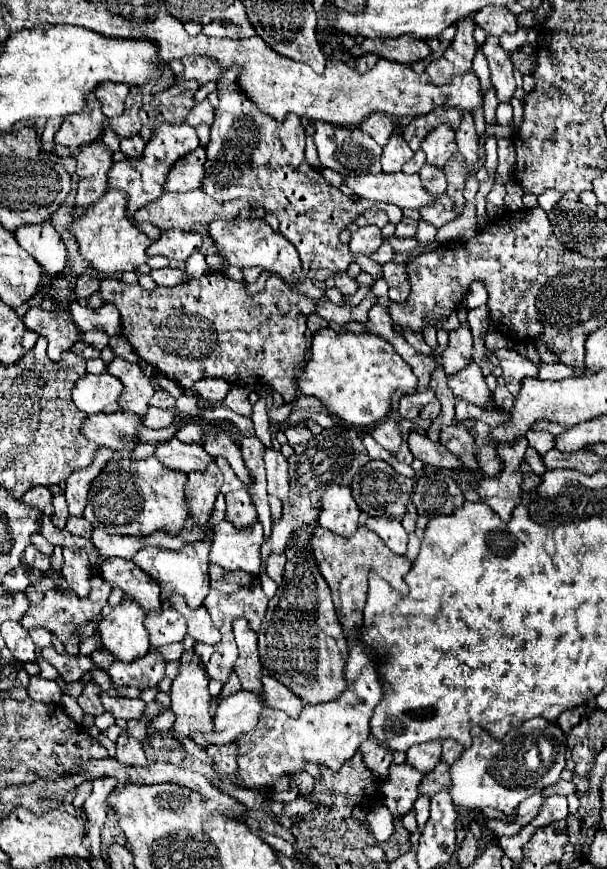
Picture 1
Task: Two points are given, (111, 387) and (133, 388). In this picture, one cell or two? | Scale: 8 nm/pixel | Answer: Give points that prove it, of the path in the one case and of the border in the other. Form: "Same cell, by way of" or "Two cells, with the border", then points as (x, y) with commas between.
Two cells, with the border (107, 371), (118, 378), (123, 386), (121, 394), (117, 399), (119, 409)

